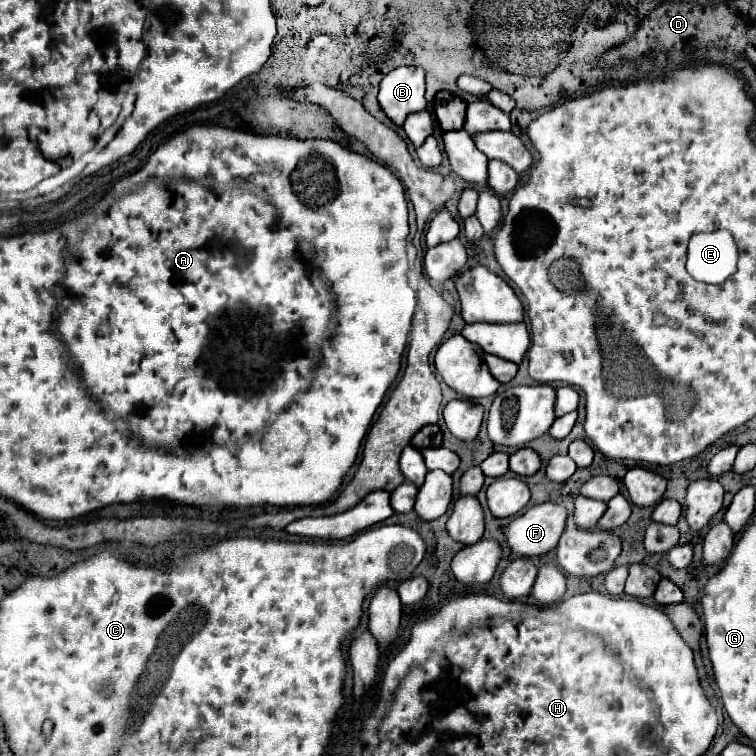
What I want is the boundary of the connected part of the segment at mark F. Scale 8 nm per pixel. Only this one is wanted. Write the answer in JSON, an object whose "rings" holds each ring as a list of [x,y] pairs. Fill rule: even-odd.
{"rings":[[[545,502],[527,508],[521,516],[513,518],[505,528],[505,540],[511,552],[523,558],[533,558],[551,552],[563,530],[567,510],[561,504]]]}

